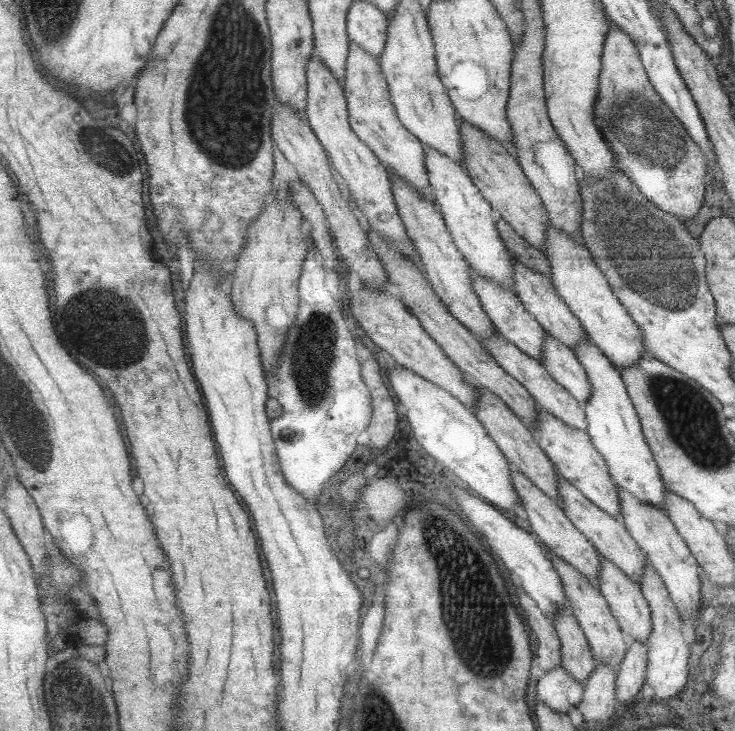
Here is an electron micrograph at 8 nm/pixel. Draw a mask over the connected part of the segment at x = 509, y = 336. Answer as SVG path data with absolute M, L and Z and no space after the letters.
M472 272L472 277L473 289L477 291L482 306L492 320L494 327L497 328L497 332L502 334L506 340L515 345L524 354L528 354L528 356L540 361L546 330L536 321L536 318L533 318L526 311L518 295L506 290L504 286L498 286L498 282L492 282L490 278L482 278L482 274L478 274L478 272Z

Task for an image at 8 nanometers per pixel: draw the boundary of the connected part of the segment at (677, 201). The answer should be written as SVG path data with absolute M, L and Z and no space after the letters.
M610 18L608 21L610 30L604 38L594 123L610 145L618 168L634 186L660 210L688 222L704 204L708 174L704 154L654 90L634 41Z

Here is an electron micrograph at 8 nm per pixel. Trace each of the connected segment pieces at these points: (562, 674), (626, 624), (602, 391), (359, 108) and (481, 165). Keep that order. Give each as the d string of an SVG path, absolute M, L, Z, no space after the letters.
M560 664L554 670L542 673L536 687L537 700L550 706L554 712L568 714L568 710L582 700L583 685Z
M600 555L600 563L602 563L602 570L600 570L598 574L598 589L602 593L602 596L608 601L608 606L614 618L616 618L618 624L621 626L623 634L628 640L633 639L646 642L653 626L651 610L648 601L641 591L640 584L634 582L634 580L630 580L630 578L628 578L614 562L610 562L608 558L604 558Z
M584 339L572 350L576 353L578 361L582 363L582 367L586 369L586 377L589 378L591 385L590 398L583 405L588 421L586 432L608 465L615 484L628 490L638 500L663 510L662 502L664 502L664 492L667 488L659 473L660 469L658 469L653 452L645 441L640 418L623 382L621 371L609 358L606 358L596 344Z
M352 42L346 79L348 82L346 82L345 91L350 101L352 114L350 121L353 122L358 136L373 147L374 152L389 168L394 168L414 188L422 190L422 194L426 194L426 198L434 202L442 211L442 205L436 199L433 182L430 181L427 144L402 122L397 112L389 79L386 78L381 64L381 58L370 54L370 50L366 50L358 42Z
M457 116L457 120L461 125L462 146L465 147L465 160L461 165L473 177L473 182L481 189L481 193L492 203L495 215L506 219L532 248L542 252L546 244L546 226L550 217L536 189L522 171L515 154L498 140L490 138L490 134L486 134L481 127L466 122L460 116Z

